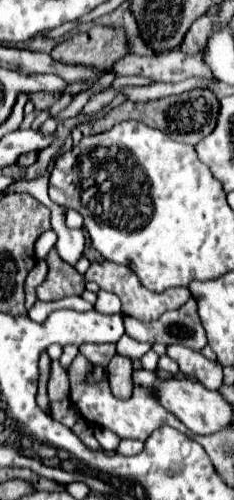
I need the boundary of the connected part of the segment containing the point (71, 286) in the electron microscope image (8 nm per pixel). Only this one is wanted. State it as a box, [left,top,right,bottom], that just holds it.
[37,249,85,301]

